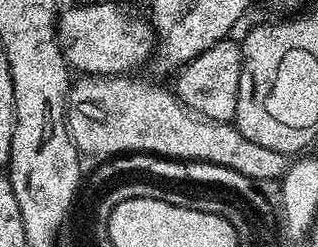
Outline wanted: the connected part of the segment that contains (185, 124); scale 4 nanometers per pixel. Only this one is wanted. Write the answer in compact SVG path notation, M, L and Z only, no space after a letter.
M82 76L71 85L68 91L68 109L66 112L66 121L70 124L70 135L74 141L74 145L78 147L83 155L86 154L108 154L107 156L129 155L131 152L141 152L144 154L159 155L165 159L185 160L188 162L210 162L212 165L223 166L226 169L232 169L238 172L255 184L261 182L277 183L282 175L286 173L288 165L287 155L276 152L272 148L264 148L261 144L252 144L252 140L245 138L238 131L238 127L229 122L211 122L210 119L202 117L201 114L194 113L182 103L182 99L178 97L173 89L165 90L162 86L153 86L150 82L141 82L140 79L134 78L138 76Z

